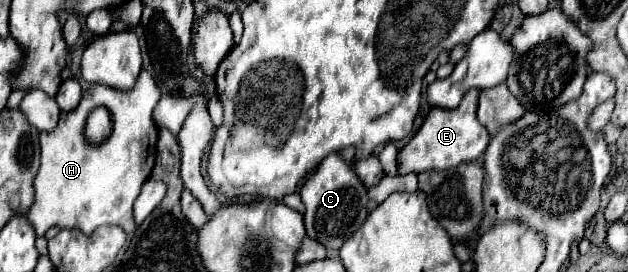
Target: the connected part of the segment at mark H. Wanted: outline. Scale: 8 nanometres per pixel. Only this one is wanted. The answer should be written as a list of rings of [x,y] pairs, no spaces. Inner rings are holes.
[[[141,71],[139,79],[137,79],[137,83],[135,83],[135,87],[133,87],[131,91],[127,91],[127,93],[111,93],[111,91],[107,89],[107,103],[99,103],[99,101],[95,101],[95,95],[89,91],[89,93],[85,93],[85,95],[81,97],[81,103],[77,105],[75,111],[71,111],[71,113],[61,113],[59,123],[57,123],[57,127],[55,127],[51,133],[41,133],[41,135],[39,135],[39,145],[41,145],[41,165],[39,165],[39,171],[37,171],[35,181],[33,181],[35,201],[33,201],[33,205],[31,205],[29,213],[27,213],[27,219],[29,219],[29,223],[35,227],[37,235],[45,235],[45,231],[47,231],[49,227],[53,227],[53,225],[57,225],[57,227],[61,227],[61,229],[65,229],[65,227],[67,227],[67,229],[79,229],[79,231],[83,231],[85,235],[93,233],[97,227],[103,227],[103,225],[117,225],[117,227],[121,227],[125,233],[133,233],[133,229],[135,229],[135,221],[133,221],[133,201],[137,199],[137,195],[139,195],[139,191],[141,191],[141,185],[149,179],[151,169],[153,169],[153,165],[155,165],[157,127],[155,127],[155,123],[153,123],[153,119],[151,119],[151,113],[153,113],[153,107],[157,105],[159,97],[161,97],[161,93],[159,93],[159,87],[155,85],[155,79],[153,79],[147,71]],[[97,103],[99,103],[99,105],[107,105],[107,109],[109,109],[109,115],[111,115],[111,133],[109,133],[109,137],[103,139],[101,143],[91,143],[91,141],[85,137],[85,125],[87,125],[87,117],[89,117],[89,113],[91,113],[95,107],[99,107]]]

